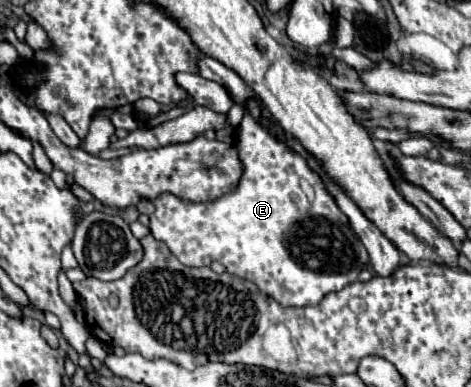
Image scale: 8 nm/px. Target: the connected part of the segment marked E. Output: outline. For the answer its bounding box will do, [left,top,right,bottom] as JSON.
[151,113,369,307]

